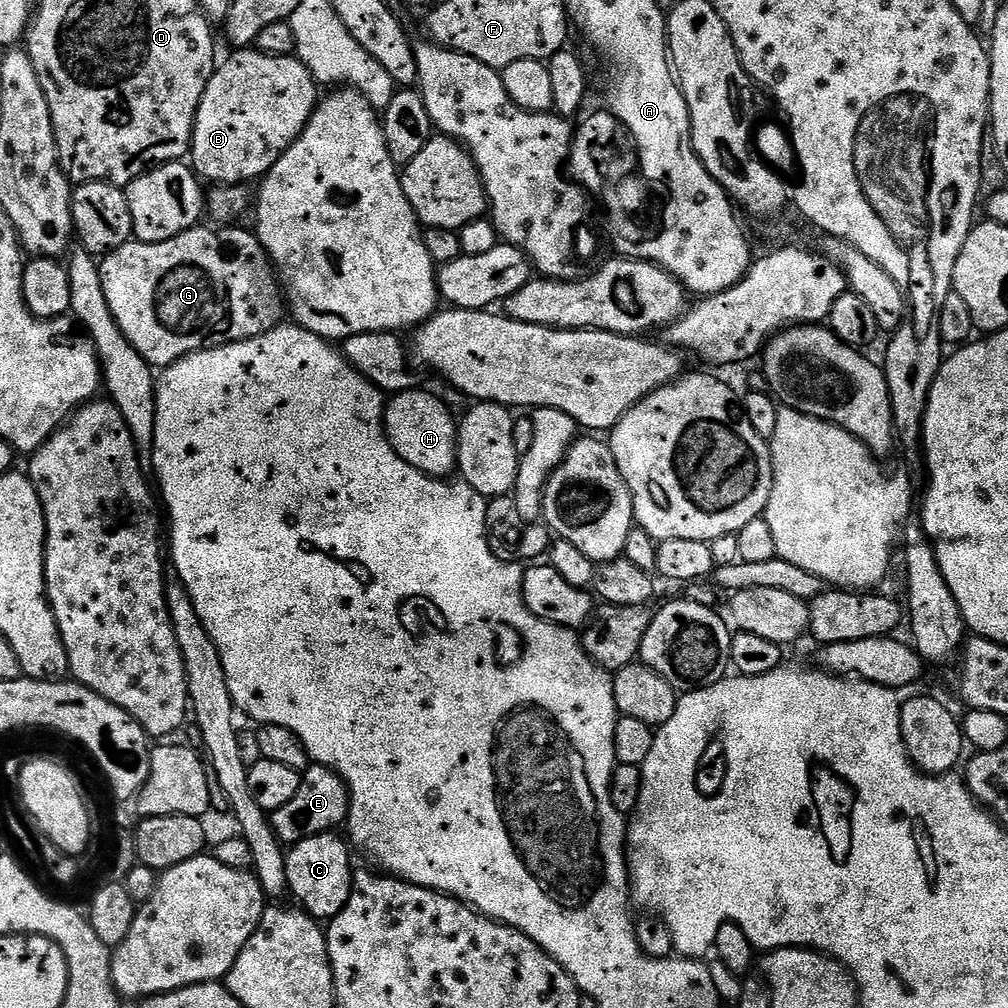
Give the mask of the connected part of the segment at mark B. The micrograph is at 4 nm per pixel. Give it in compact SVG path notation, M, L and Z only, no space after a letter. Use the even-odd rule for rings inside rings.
M236 50L231 54L233 56L225 64L223 61L216 71L213 72L210 82L202 94L202 102L198 106L198 114L196 115L196 125L192 131L191 167L201 181L213 180L211 183L216 186L244 186L249 183L247 180L256 182L263 178L272 169L274 162L278 162L281 154L302 134L306 122L311 118L312 111L316 109L318 103L318 95L316 96L316 89L318 89L317 80L312 76L307 66L298 60L295 55L267 56L255 50Z

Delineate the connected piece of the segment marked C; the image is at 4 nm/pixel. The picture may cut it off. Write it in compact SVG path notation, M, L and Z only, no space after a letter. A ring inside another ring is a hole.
M331 831L311 836L291 845L286 852L288 892L296 895L295 903L317 922L331 922L344 909L352 893L354 867L348 857L350 848L336 835Z

